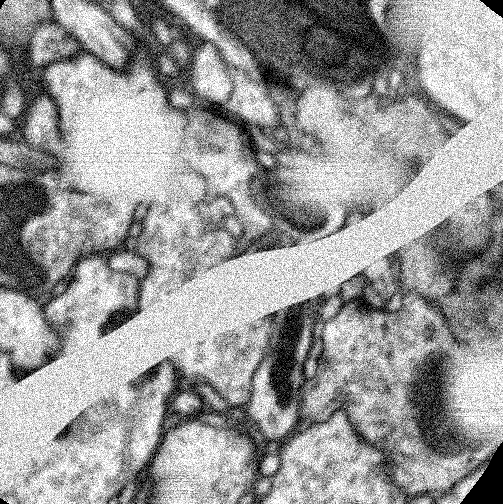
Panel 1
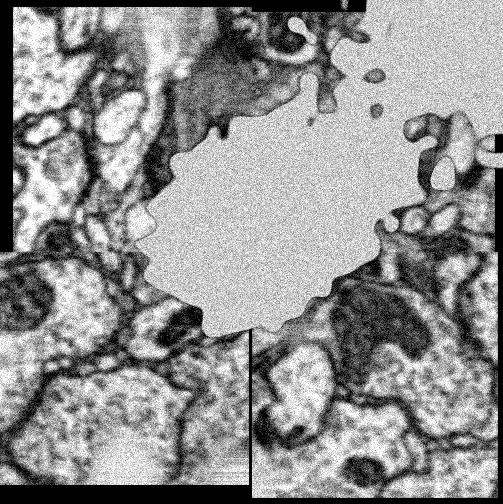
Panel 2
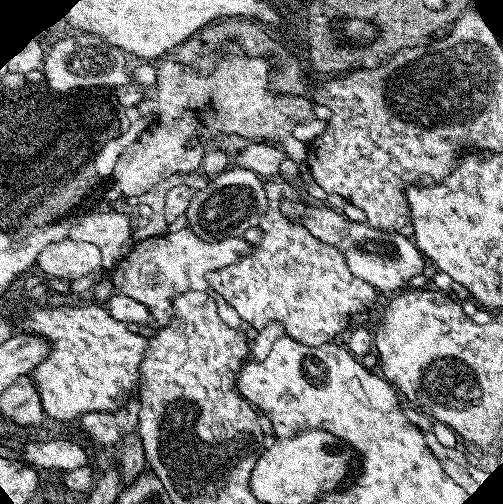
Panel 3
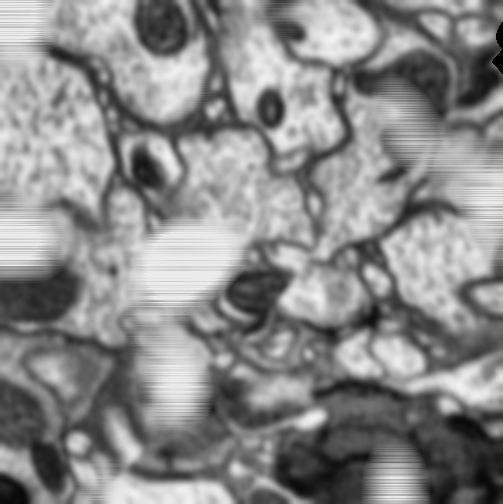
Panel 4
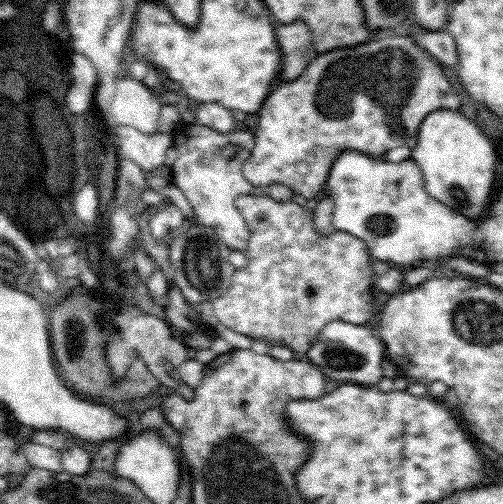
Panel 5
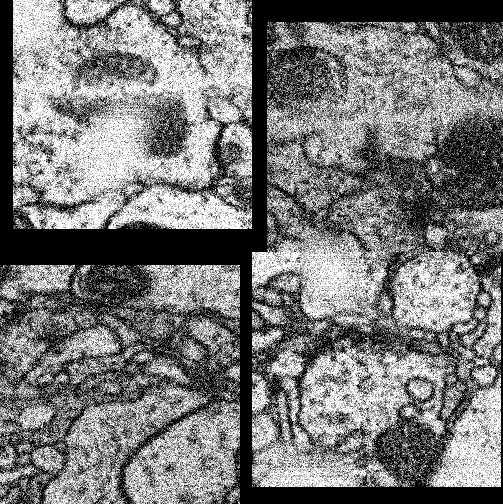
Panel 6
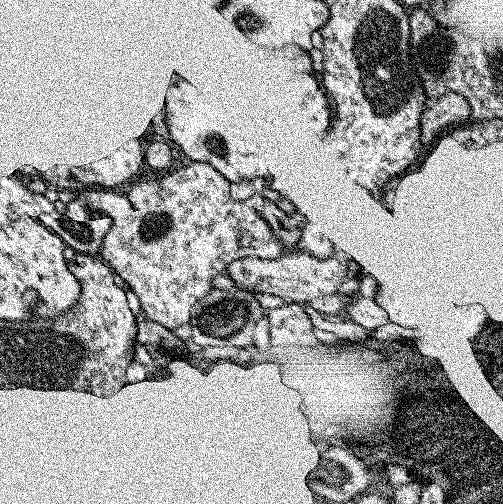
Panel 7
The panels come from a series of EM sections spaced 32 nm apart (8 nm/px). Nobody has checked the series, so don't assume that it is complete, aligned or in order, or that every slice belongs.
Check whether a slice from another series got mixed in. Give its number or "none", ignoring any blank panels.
6

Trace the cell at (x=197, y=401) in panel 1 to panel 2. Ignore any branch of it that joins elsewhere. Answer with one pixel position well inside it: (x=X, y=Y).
(x=108, y=258)

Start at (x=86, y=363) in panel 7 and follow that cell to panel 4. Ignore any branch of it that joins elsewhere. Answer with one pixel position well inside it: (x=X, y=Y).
(x=60, y=274)

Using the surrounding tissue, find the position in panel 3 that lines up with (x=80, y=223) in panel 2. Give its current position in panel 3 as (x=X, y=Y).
(x=179, y=222)

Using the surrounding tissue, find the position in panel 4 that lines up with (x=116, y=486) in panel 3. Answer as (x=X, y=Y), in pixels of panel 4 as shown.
(x=478, y=135)

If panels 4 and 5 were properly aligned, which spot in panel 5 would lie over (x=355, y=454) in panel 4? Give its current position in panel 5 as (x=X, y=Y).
(x=46, y=164)

